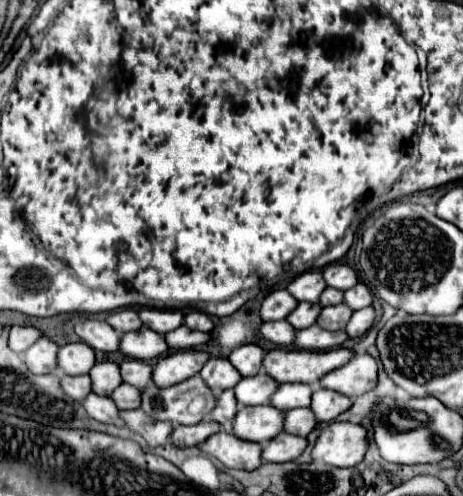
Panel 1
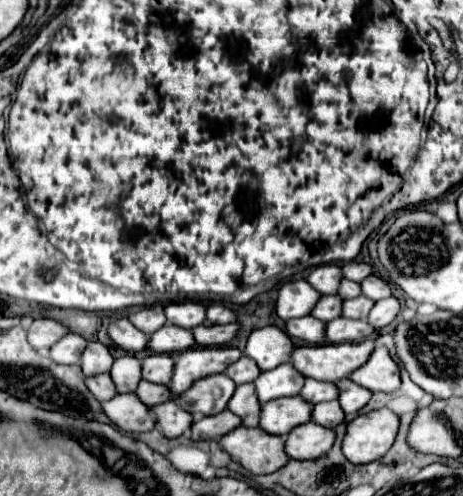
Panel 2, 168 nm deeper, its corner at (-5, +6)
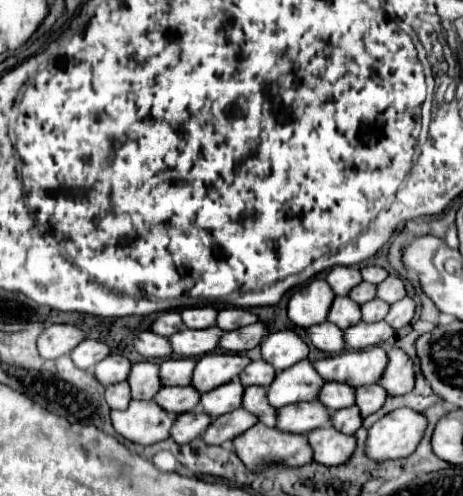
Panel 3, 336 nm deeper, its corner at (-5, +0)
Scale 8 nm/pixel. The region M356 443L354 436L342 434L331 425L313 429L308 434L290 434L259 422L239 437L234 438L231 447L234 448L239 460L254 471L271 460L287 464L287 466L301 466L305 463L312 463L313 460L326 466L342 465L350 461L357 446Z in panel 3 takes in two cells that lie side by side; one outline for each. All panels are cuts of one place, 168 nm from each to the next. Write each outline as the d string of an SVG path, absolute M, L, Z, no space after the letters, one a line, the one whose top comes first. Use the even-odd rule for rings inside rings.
M261 422L234 438L231 447L252 471L271 460L287 466L301 466L312 463L314 458L307 434L290 434Z
M334 426L319 427L307 434L314 451L314 462L326 466L342 465L350 461L357 442L354 436L342 434Z

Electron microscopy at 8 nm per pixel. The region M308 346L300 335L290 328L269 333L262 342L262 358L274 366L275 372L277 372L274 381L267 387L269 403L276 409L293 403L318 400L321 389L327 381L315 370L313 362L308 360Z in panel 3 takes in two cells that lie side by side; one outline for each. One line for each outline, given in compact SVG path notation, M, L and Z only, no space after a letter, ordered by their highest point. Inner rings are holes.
M290 328L271 332L261 344L262 358L274 366L275 372L284 371L308 358L308 346L300 335Z
M308 358L292 367L277 372L274 381L267 387L268 400L276 409L293 403L318 400L326 384Z

